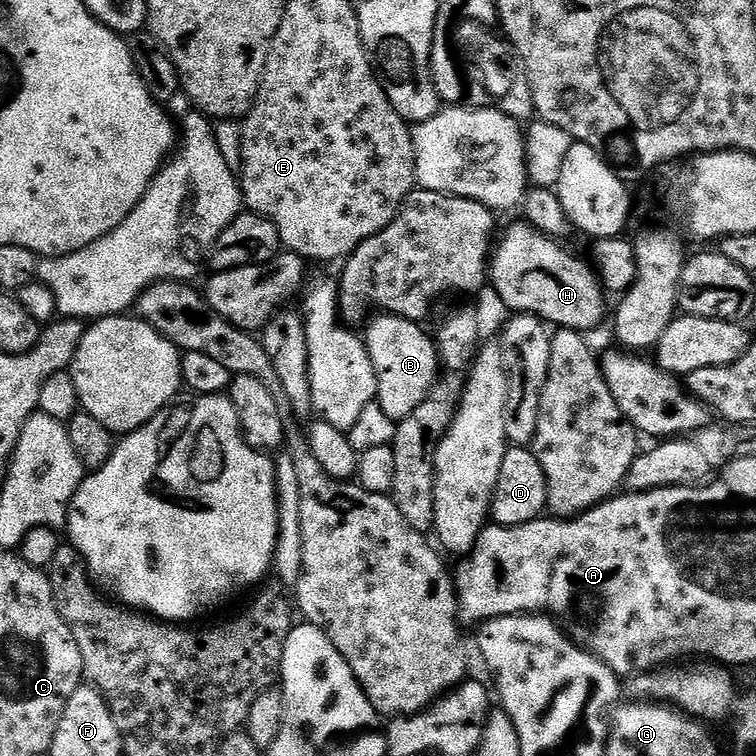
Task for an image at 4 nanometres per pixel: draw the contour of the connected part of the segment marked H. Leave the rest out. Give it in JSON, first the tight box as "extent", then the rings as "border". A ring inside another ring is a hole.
{"extent":[489,220,610,334],"border":[[[518,220],[518,222],[512,223],[505,231],[504,229],[501,231],[499,235],[497,244],[493,249],[493,254],[490,258],[489,263],[489,279],[490,284],[493,284],[501,302],[508,308],[512,309],[513,313],[523,314],[523,315],[534,315],[539,317],[545,323],[552,325],[556,328],[568,328],[574,329],[578,332],[583,332],[585,334],[591,333],[591,328],[596,328],[600,323],[604,320],[604,315],[609,315],[610,312],[610,304],[608,308],[608,304],[604,301],[604,296],[606,297],[605,289],[602,287],[601,281],[598,279],[597,273],[593,271],[591,267],[587,268],[583,262],[576,258],[574,255],[570,254],[568,251],[564,250],[562,247],[558,246],[559,244],[551,235],[547,233],[542,233],[538,229],[536,229],[530,222],[525,220]]]}

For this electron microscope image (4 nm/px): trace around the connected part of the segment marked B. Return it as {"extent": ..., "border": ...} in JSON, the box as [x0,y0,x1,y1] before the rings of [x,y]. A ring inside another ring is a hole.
{"extent":[362,314,442,422],"border":[[[391,314],[379,315],[367,321],[368,333],[363,333],[362,339],[368,346],[378,378],[375,403],[380,404],[392,420],[399,422],[414,414],[432,393],[442,372],[442,361],[435,339],[429,333],[427,336],[417,321]]]}

